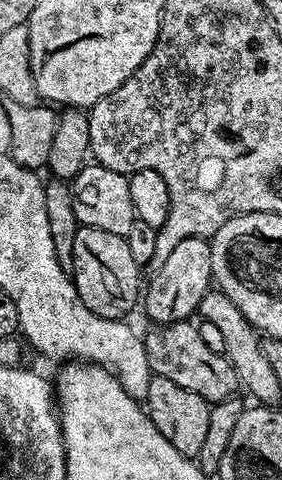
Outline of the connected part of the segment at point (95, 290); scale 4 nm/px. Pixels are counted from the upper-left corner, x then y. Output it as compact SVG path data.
M80 225L73 239L71 269L77 295L81 295L85 307L89 307L89 311L93 311L98 317L118 321L126 318L126 313L134 305L136 308L141 297L141 267L133 259L126 237L113 235L113 231L101 231L101 227Z

